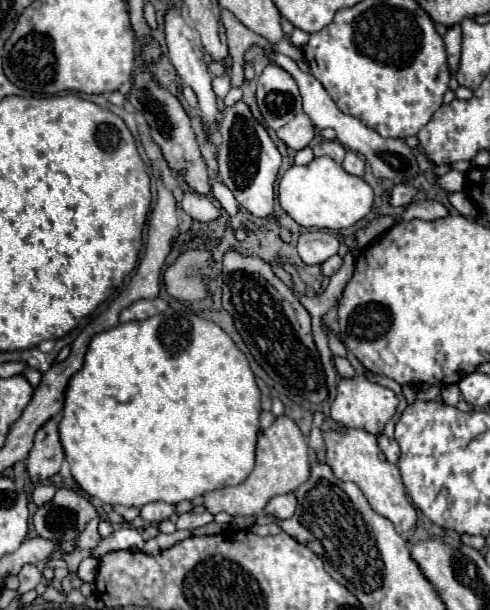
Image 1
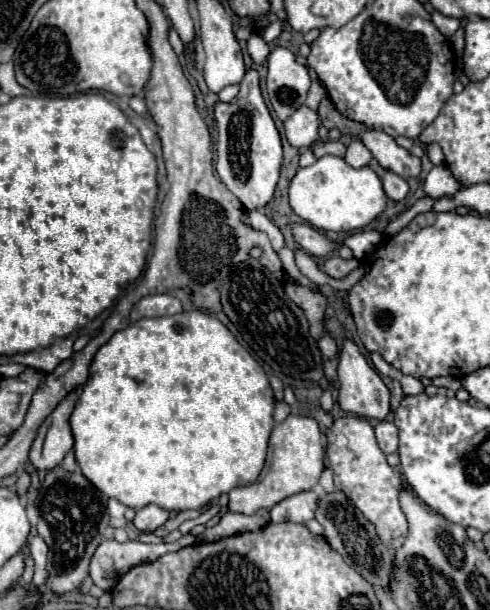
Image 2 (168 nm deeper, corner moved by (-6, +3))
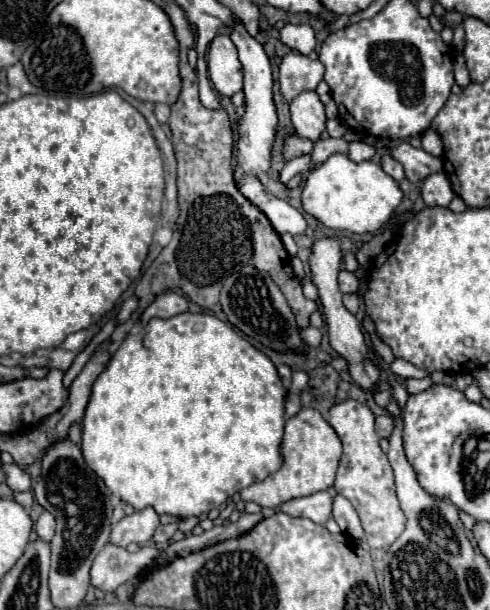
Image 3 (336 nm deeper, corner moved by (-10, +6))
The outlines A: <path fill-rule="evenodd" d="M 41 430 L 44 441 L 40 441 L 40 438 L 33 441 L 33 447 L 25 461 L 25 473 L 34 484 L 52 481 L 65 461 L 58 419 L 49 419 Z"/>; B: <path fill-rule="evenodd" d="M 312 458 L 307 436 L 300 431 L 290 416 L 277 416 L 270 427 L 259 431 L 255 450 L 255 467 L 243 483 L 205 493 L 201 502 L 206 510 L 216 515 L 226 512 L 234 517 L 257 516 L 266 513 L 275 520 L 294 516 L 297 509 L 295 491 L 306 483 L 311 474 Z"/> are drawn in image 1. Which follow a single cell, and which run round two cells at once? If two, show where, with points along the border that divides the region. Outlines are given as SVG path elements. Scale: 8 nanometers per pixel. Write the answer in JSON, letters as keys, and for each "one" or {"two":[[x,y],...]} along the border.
{"A":"one","B":{"two":[[294,492],[276,494],[265,505],[264,511]]}}

